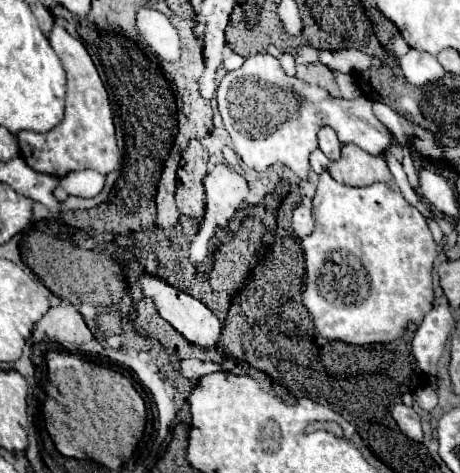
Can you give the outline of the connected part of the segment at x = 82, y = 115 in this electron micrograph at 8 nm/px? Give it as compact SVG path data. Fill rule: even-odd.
M56 20L48 36L50 46L58 54L66 72L66 110L64 120L50 132L18 132L20 156L36 172L44 172L56 178L68 172L92 168L100 174L108 174L122 166L123 155L116 142L115 126L108 92L98 76L98 70L86 52L84 44L74 40Z

